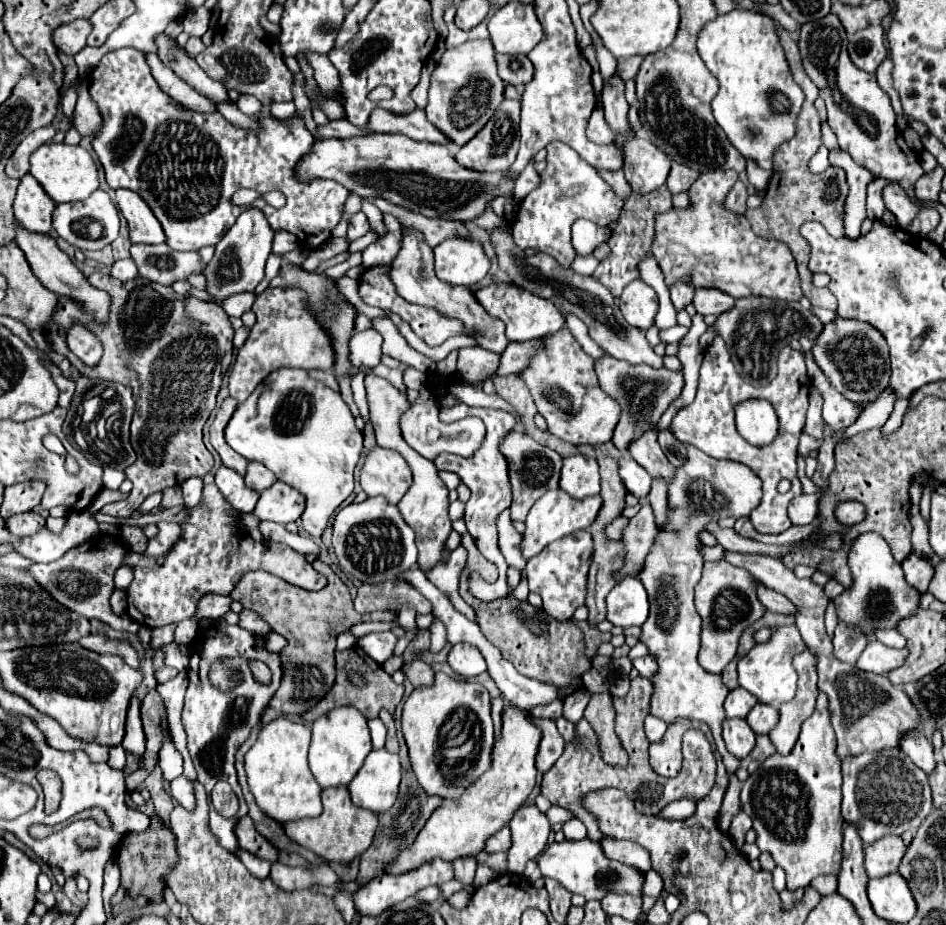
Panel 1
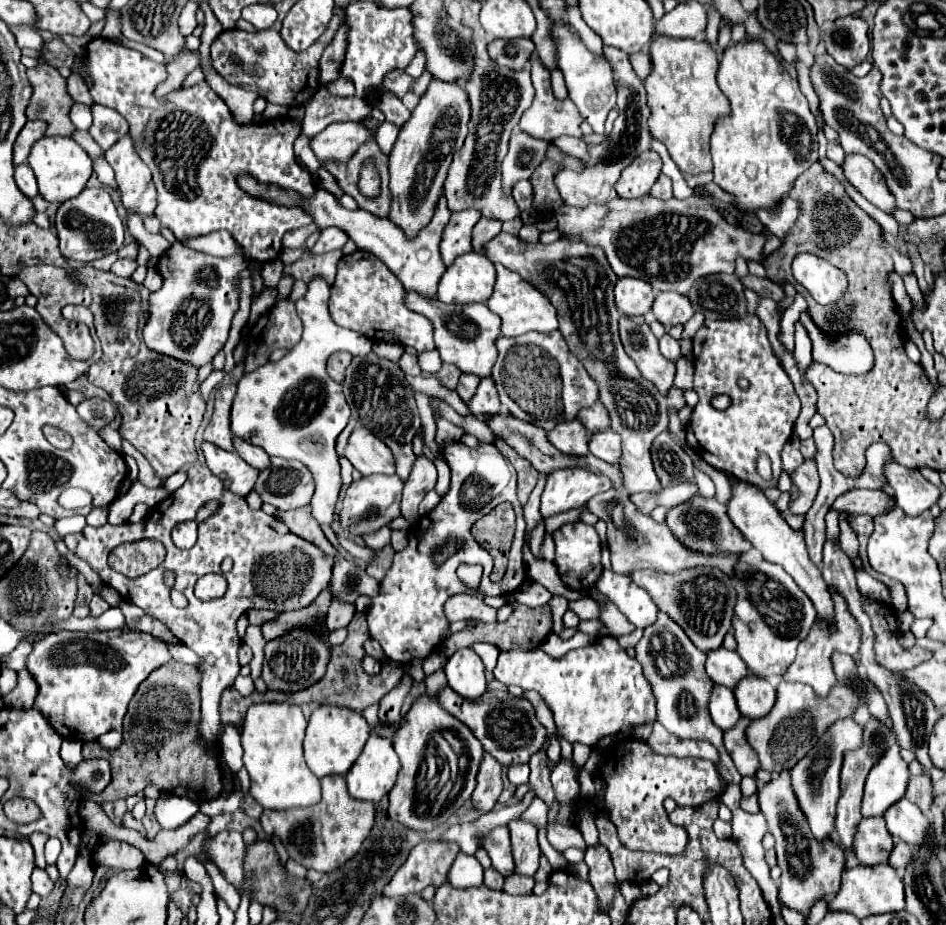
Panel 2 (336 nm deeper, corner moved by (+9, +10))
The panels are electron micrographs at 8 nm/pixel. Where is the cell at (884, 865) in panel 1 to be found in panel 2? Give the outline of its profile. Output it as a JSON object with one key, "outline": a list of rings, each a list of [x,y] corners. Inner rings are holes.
{"outline":[[[869,817],[857,825],[853,853],[861,865],[881,865],[889,861],[893,851],[893,837],[885,827],[885,819]]]}

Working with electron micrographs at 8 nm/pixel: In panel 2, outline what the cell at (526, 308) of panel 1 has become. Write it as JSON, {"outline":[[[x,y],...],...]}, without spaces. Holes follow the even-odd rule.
{"outline":[[[497,265],[497,281],[493,295],[487,299],[487,307],[501,317],[501,335],[505,337],[517,337],[527,331],[553,331],[559,327],[555,307],[549,303],[549,299],[503,265]]]}

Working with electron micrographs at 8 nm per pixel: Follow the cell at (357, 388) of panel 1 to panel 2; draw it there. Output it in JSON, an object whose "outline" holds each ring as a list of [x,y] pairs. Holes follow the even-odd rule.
{"outline":[[[357,427],[347,443],[345,457],[361,475],[393,475],[395,461],[391,449],[365,427]]]}

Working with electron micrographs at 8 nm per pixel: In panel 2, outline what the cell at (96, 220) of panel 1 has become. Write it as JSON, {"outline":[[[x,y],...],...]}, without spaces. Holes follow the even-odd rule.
{"outline":[[[103,187],[83,189],[77,197],[63,201],[55,215],[55,227],[57,227],[59,249],[63,257],[75,259],[79,263],[89,263],[109,253],[117,253],[119,247],[123,245],[125,227],[117,215],[111,195]]]}

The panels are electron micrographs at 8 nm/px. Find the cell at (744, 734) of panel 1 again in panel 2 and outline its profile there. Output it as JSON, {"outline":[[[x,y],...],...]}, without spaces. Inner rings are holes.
{"outline":[[[715,687],[713,693],[711,693],[711,699],[709,699],[709,711],[711,711],[711,719],[713,723],[727,731],[729,727],[735,727],[741,713],[735,705],[735,697],[733,697],[733,691],[729,691],[727,687]]]}

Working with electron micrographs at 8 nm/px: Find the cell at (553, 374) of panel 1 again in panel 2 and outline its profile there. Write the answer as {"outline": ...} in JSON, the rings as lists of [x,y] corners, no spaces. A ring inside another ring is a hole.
{"outline":[[[529,331],[519,337],[499,337],[497,349],[499,357],[493,365],[493,379],[501,405],[509,409],[513,417],[551,431],[559,423],[577,419],[577,413],[583,407],[597,403],[597,385],[581,361],[569,353],[561,331]]]}

